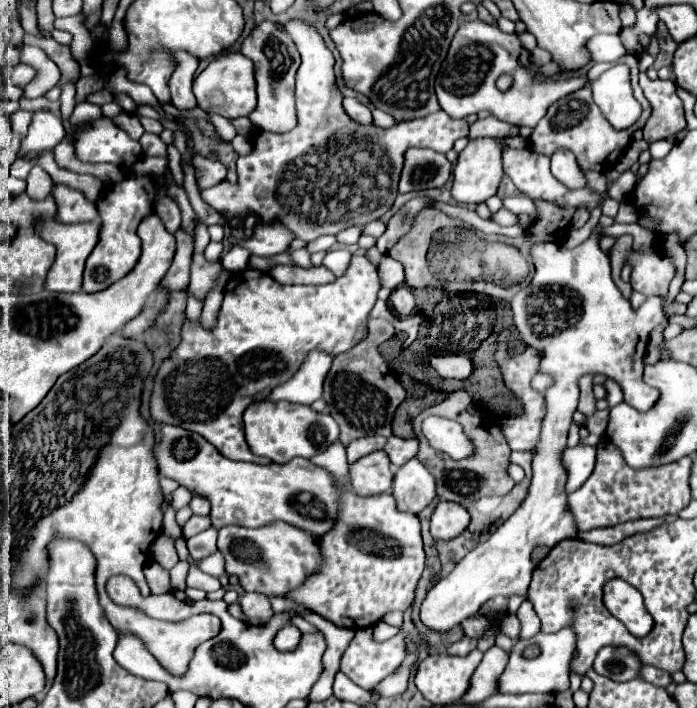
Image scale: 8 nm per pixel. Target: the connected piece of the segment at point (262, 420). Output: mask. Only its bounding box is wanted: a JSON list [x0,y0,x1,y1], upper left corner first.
[244,402,338,464]

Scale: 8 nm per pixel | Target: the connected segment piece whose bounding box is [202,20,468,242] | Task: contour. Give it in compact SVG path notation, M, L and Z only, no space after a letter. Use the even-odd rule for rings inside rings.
M298 20L288 22L286 30L302 56L302 64L296 74L296 106L298 106L300 124L288 134L272 134L272 132L256 130L252 136L254 152L238 158L238 182L231 186L228 181L222 181L208 190L202 190L202 198L214 210L228 218L230 228L242 228L242 220L248 216L248 212L256 212L264 222L272 218L284 218L284 222L288 222L288 226L296 230L298 238L310 242L324 234L338 234L350 226L364 226L372 220L378 220L384 212L390 210L398 194L404 148L428 146L436 152L446 154L458 138L468 136L468 122L452 120L446 112L440 110L436 114L430 114L428 118L396 124L390 130L378 128L374 138L374 126L356 126L348 116L344 116L342 94L336 86L336 78L332 70L334 56L326 48L320 34L312 26L306 26ZM308 154L310 160L306 162L304 158Z

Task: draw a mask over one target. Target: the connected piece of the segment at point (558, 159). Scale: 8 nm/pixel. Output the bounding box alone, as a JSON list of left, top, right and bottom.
[550,150,586,188]

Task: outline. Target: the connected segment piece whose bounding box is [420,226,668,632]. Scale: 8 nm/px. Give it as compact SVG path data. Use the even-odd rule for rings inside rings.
M596 226L592 230L590 238L572 250L558 248L554 244L538 244L532 248L532 258L534 258L534 266L536 266L534 280L530 282L530 286L526 286L522 292L518 292L514 296L510 306L514 312L514 324L516 324L522 340L528 346L542 352L540 372L548 372L554 378L554 384L544 394L548 412L546 412L546 418L542 424L542 436L540 436L540 442L536 446L536 454L532 460L534 476L532 476L532 484L530 484L530 492L528 492L528 498L522 502L522 506L502 526L498 526L498 530L486 542L478 544L468 556L464 556L454 566L454 570L446 578L442 578L426 594L426 598L420 604L420 620L430 630L450 632L464 618L470 618L474 612L478 612L478 608L494 596L506 596L506 598L510 598L514 594L526 596L530 576L534 570L534 566L530 566L532 548L538 544L556 544L564 538L578 536L574 516L572 516L568 502L566 502L568 494L564 490L568 470L562 464L562 454L568 448L566 440L568 440L572 414L578 406L580 395L579 386L576 386L578 378L586 372L606 374L608 378L616 380L622 386L624 402L640 412L648 412L660 398L660 392L650 388L642 380L642 356L644 356L644 348L648 344L648 334L660 324L668 326L667 317L662 312L662 298L652 296L640 306L640 310L634 312L630 302L620 294L620 290L616 288L616 284L612 280L610 256L600 248L600 238L602 238L602 228Z

